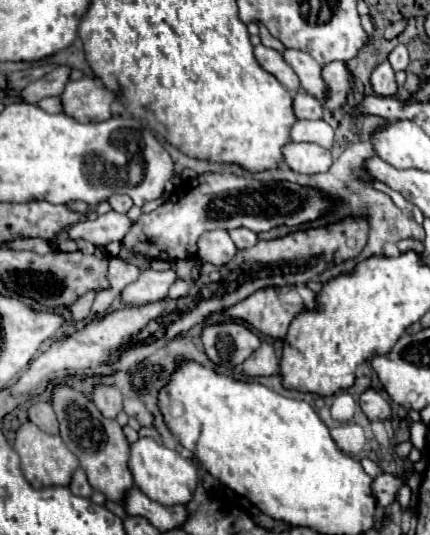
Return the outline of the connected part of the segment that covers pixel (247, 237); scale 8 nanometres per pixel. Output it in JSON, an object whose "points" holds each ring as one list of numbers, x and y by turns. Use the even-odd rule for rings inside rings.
{"points":[[236,228,236,230,230,230,230,238,234,240,236,248,252,248,256,242,258,242,258,236,248,230,248,228]]}

